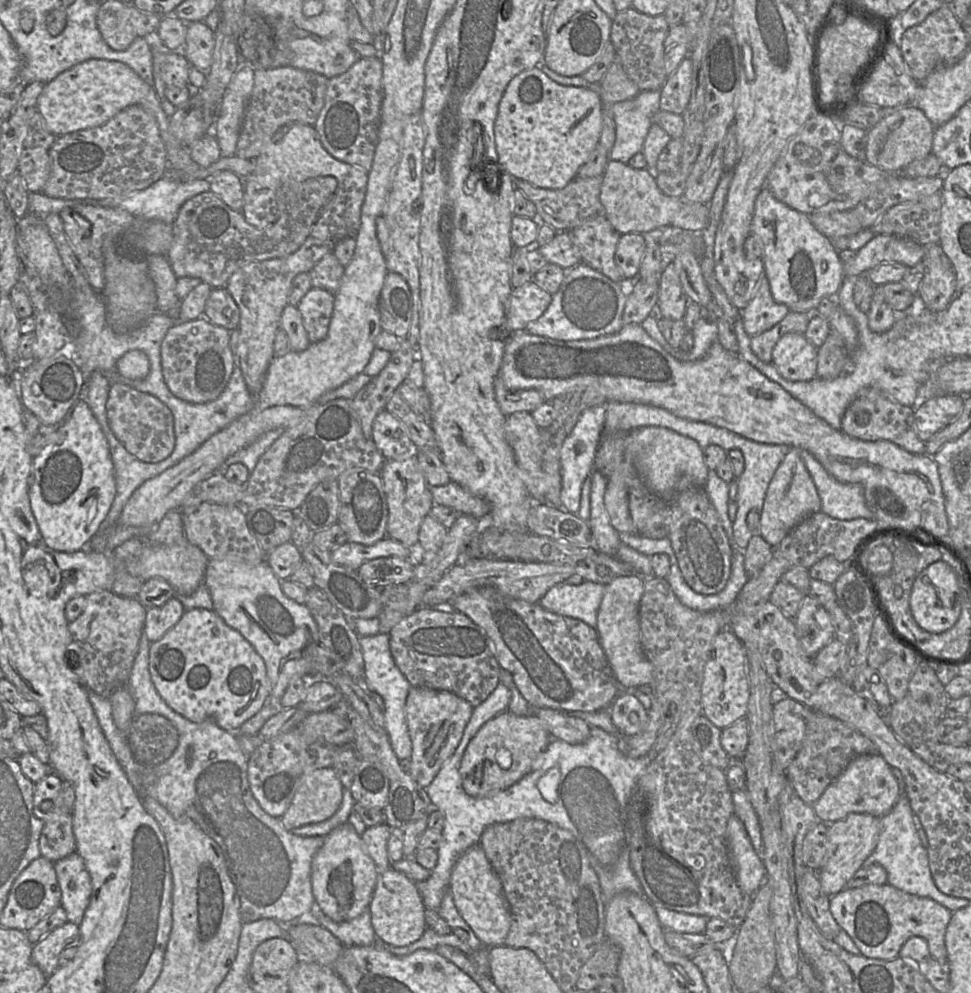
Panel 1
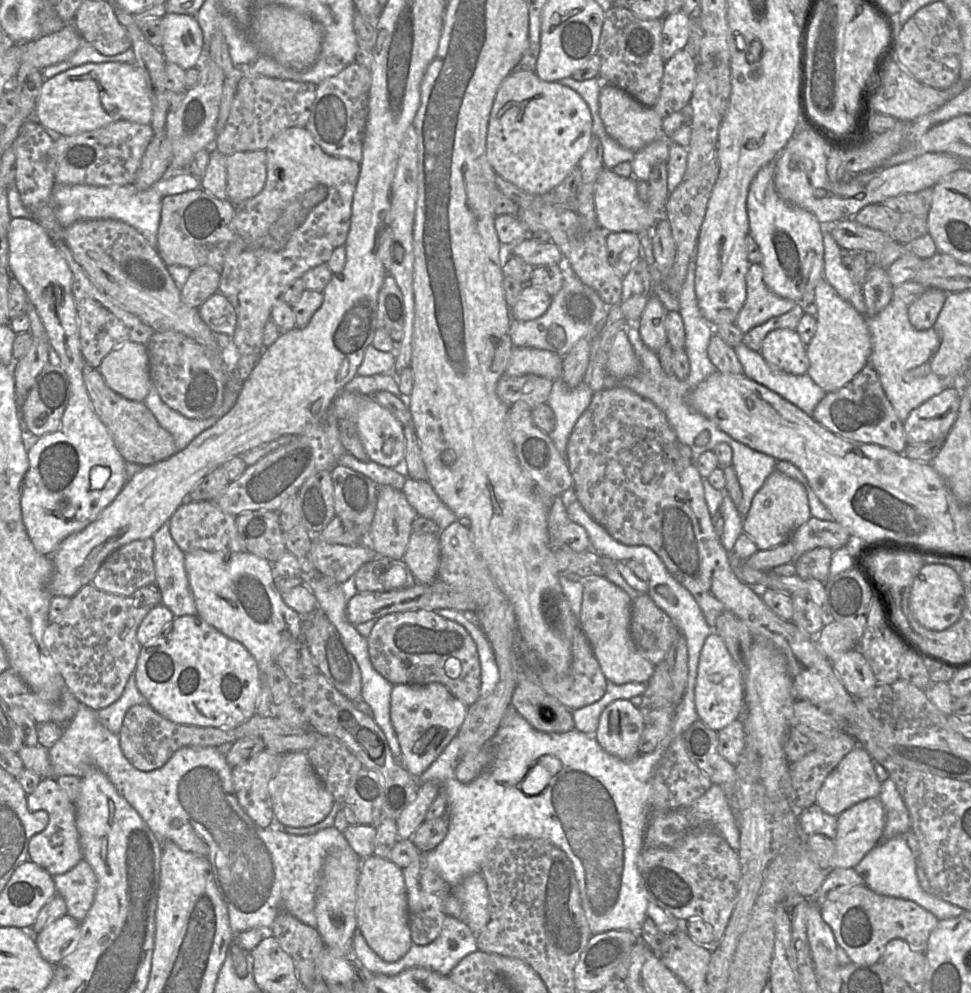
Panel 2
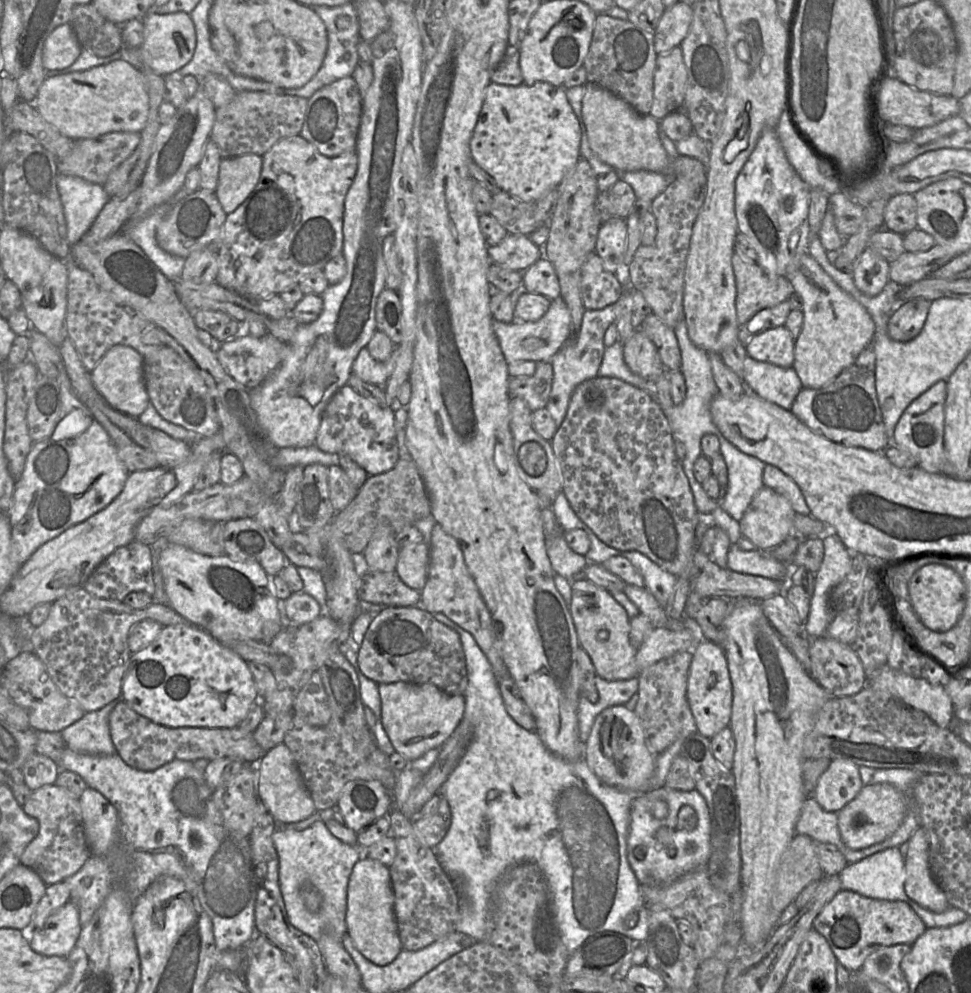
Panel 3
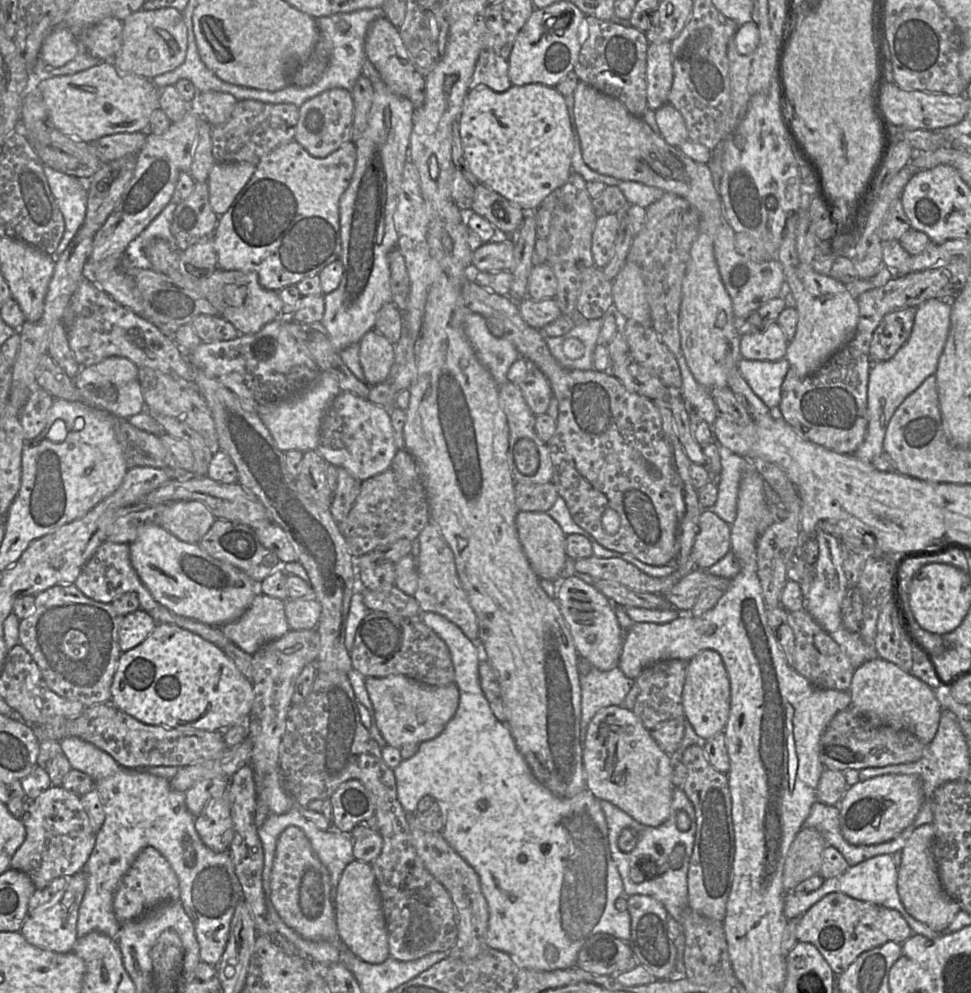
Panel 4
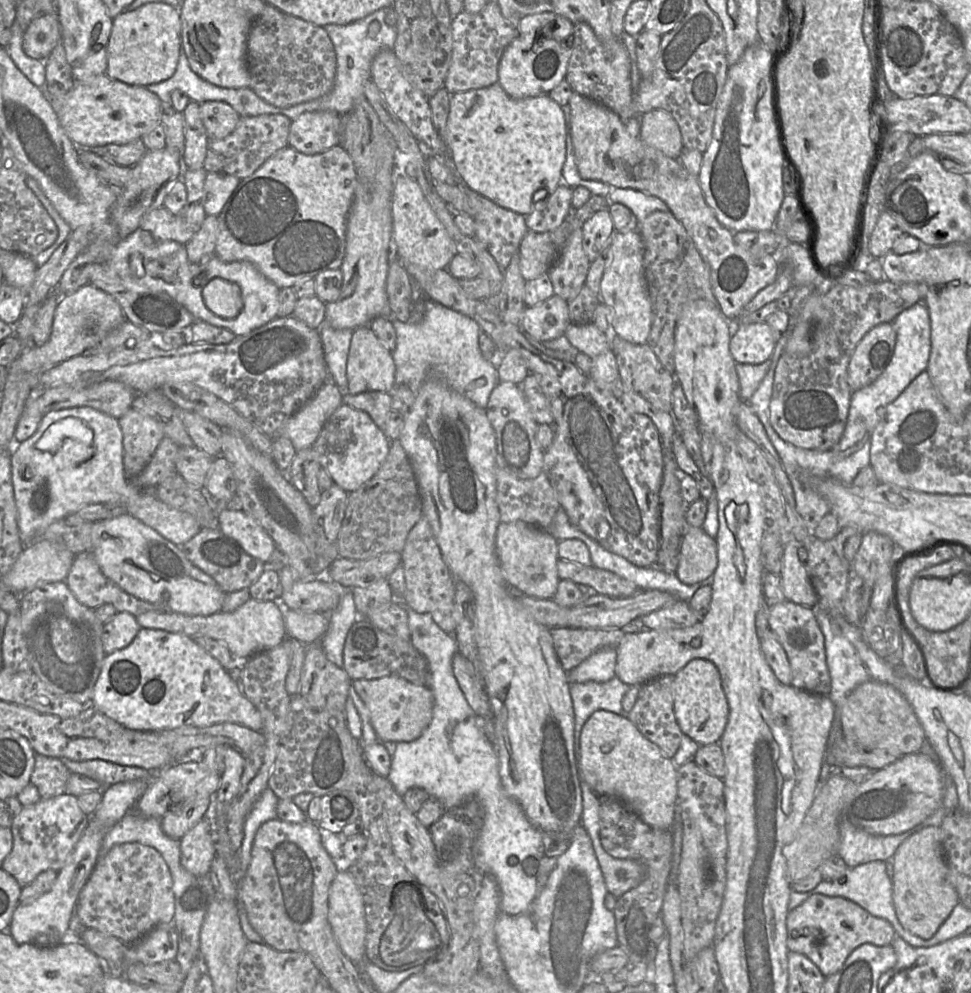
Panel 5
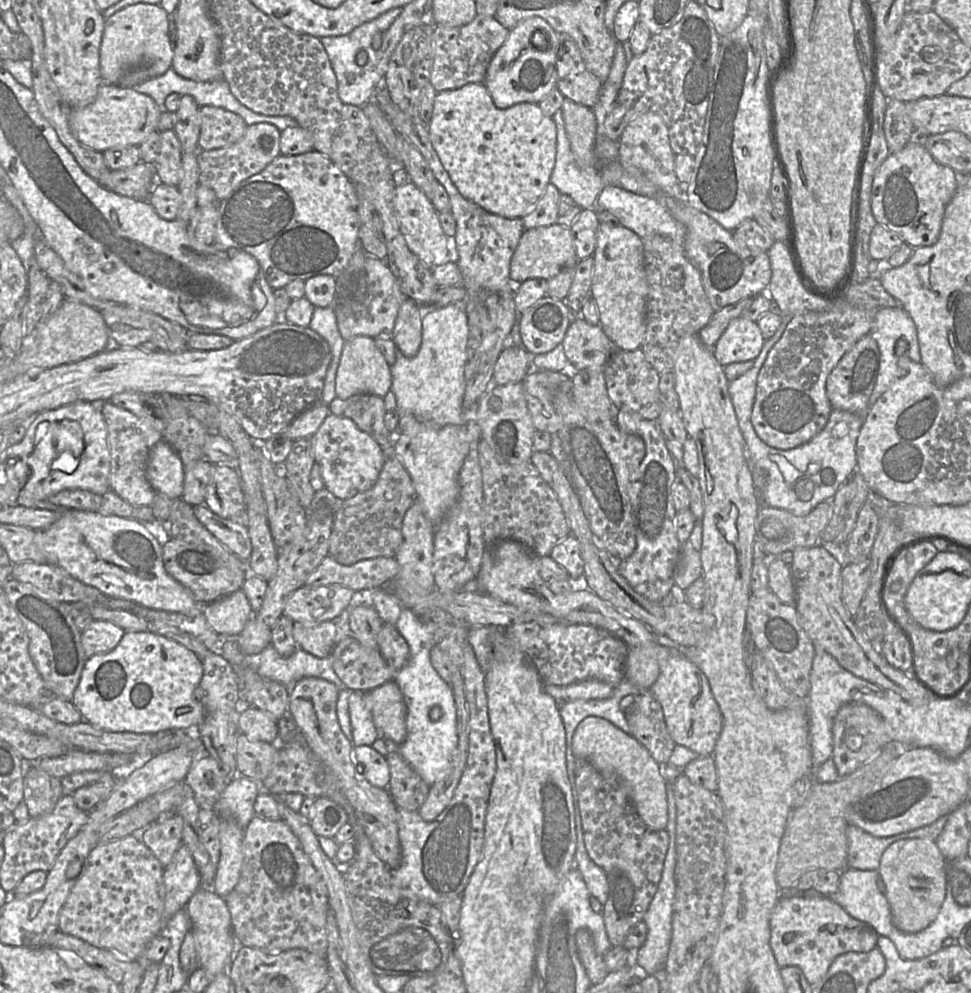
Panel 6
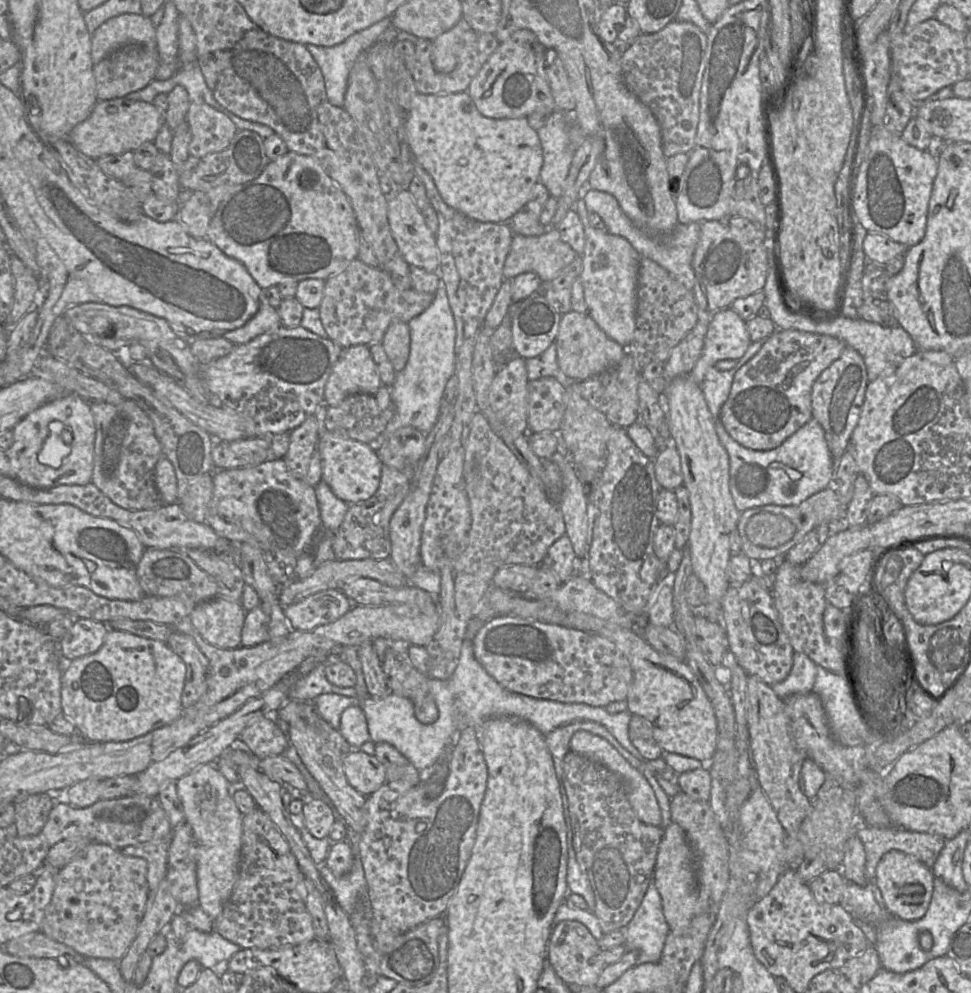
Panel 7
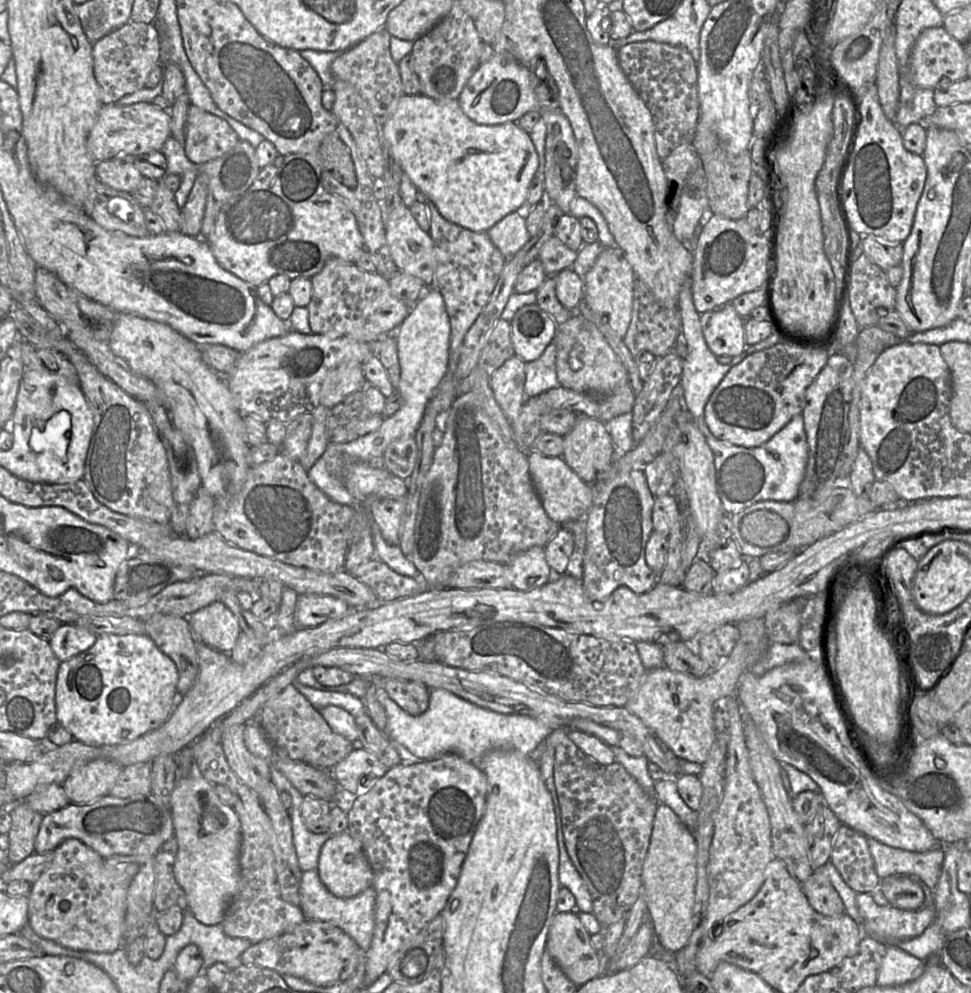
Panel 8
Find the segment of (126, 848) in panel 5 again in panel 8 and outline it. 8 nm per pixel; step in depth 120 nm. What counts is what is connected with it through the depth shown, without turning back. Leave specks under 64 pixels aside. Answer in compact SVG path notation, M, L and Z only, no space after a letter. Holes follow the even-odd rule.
M76 838L65 839L53 851L53 858L46 870L40 877L31 884L31 889L28 893L29 908L28 908L28 923L32 929L41 937L55 941L56 943L77 951L90 951L96 953L111 953L122 947L122 933L126 915L126 900L129 885L135 875L139 871L137 863L120 863L114 867L107 867L105 859L96 851L85 845L82 841Z

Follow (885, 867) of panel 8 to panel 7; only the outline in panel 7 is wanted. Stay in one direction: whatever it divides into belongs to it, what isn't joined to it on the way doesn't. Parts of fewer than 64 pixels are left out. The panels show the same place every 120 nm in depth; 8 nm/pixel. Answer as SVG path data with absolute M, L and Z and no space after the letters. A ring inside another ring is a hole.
M862 826L856 831L856 836L865 850L865 871L870 881L874 881L877 865L887 852L891 850L904 852L932 868L946 843L940 835L897 827Z

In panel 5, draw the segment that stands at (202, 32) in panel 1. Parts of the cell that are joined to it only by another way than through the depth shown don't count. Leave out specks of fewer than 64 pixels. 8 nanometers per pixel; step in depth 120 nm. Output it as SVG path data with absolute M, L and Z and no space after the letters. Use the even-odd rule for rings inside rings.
M151 2L113 18L107 46L106 75L132 86L148 86L169 79L176 71L181 50L181 19L171 5Z

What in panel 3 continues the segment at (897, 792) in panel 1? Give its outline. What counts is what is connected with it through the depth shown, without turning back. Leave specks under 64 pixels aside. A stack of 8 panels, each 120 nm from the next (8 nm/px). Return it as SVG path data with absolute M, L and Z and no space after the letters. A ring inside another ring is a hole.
M835 759L819 777L811 796L823 810L838 813L863 786L857 765L845 759Z

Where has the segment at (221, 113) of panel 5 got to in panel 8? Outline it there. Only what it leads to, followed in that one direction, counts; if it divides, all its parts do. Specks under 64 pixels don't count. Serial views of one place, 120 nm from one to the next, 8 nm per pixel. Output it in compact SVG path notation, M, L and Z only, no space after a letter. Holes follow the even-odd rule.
M190 105L184 150L196 165L214 160L231 150L240 138L223 119Z

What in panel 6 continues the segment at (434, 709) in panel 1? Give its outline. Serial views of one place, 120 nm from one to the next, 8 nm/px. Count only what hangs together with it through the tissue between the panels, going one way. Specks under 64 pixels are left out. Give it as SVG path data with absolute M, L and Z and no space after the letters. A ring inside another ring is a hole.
M391 681L368 691L367 703L380 737L403 743L407 737L407 706L399 686Z

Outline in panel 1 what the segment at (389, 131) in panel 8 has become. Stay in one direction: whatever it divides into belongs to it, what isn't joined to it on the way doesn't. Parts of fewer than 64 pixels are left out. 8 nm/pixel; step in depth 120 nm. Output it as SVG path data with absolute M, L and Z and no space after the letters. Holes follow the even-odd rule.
M540 67L522 71L508 83L494 124L499 164L514 178L544 189L561 189L572 182L598 145L604 105L601 96L588 88L564 86L550 79Z

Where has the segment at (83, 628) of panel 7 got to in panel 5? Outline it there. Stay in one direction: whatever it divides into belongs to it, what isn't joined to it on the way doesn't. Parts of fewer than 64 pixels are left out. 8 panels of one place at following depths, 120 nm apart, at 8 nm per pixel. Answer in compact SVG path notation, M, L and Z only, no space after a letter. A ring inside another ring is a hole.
M117 613L104 623L102 642L106 654L129 646L141 629L135 615Z

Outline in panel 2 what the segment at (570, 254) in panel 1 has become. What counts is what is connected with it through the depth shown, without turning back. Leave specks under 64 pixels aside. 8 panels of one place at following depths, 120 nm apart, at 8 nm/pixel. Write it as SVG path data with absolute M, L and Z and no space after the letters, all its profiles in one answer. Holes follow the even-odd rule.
M527 237L509 248L509 253L518 256L533 267L564 263L559 247L552 241L538 242Z

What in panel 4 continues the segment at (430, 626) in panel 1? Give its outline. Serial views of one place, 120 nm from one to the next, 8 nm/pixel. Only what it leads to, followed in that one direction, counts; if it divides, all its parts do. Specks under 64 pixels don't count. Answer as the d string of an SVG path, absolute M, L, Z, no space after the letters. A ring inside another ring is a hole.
M380 611L368 612L356 630L354 645L352 651L350 652L350 656L352 668L358 671L364 677L383 678L392 675L404 675L410 679L416 680L417 682L421 682L429 686L447 686L454 684L455 673L449 648L446 643L431 628L429 628L422 622L420 615L416 617L401 617Z

